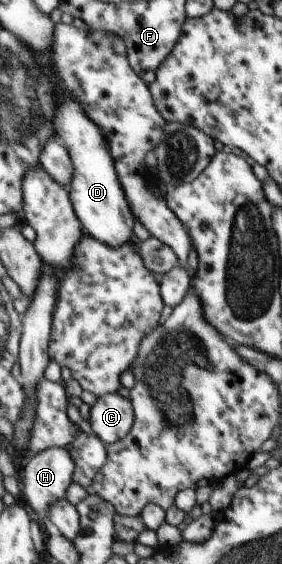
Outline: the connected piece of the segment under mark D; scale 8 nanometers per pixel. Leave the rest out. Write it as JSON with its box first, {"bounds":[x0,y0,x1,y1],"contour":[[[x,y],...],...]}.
{"bounds":[54,93,135,248],"contour":[[[69,93],[60,96],[54,126],[56,136],[67,148],[74,165],[73,179],[67,190],[83,230],[88,236],[94,237],[107,247],[118,248],[125,245],[132,236],[135,216],[126,200],[122,185],[119,184],[109,144],[101,129],[81,108],[81,104],[69,96]]]}

